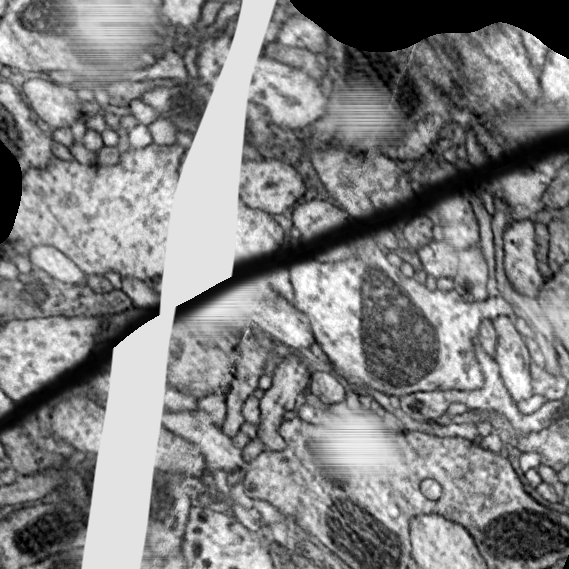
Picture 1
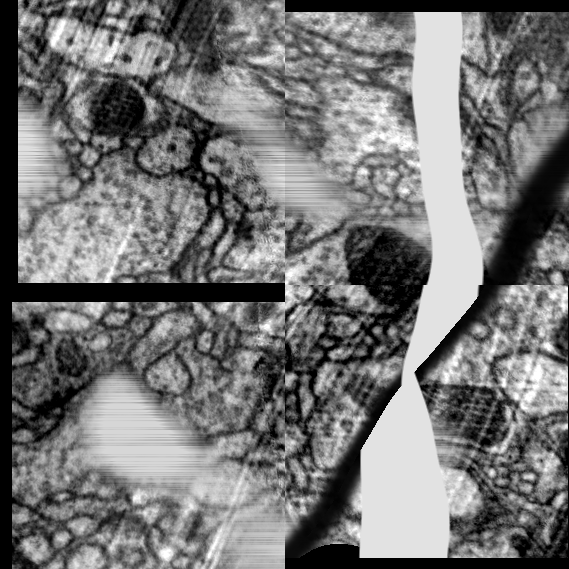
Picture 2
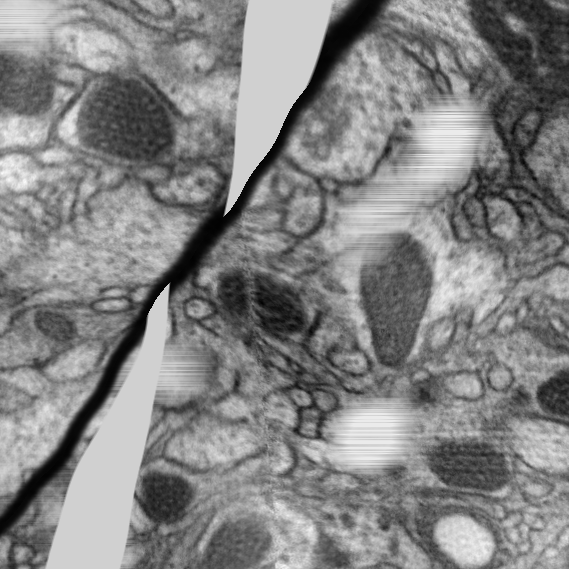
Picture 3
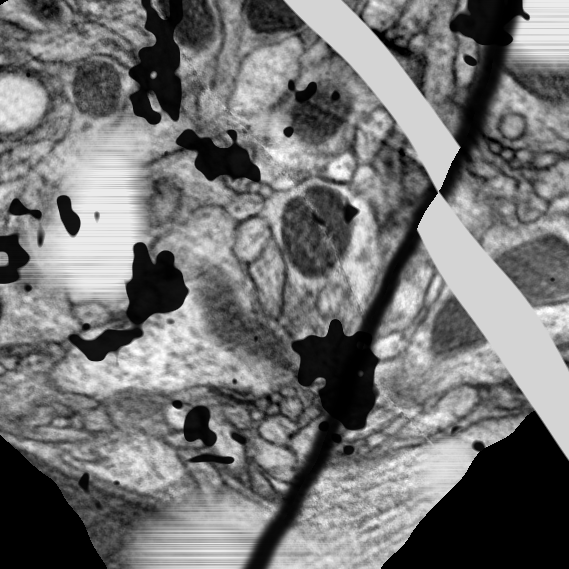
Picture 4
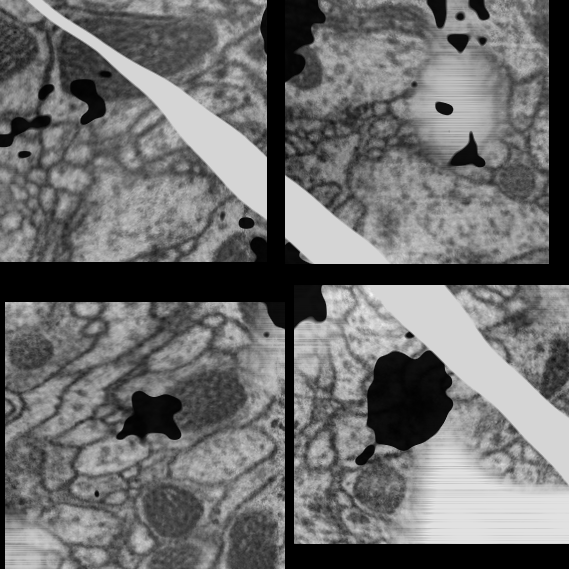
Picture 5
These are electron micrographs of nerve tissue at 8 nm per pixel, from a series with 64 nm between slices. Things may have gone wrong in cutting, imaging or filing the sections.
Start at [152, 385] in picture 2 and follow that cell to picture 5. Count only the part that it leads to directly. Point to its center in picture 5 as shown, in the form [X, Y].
[179, 354]

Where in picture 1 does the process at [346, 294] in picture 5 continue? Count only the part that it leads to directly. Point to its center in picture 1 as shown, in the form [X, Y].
[326, 387]

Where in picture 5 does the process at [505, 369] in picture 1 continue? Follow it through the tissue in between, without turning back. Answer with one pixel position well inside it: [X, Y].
[494, 154]

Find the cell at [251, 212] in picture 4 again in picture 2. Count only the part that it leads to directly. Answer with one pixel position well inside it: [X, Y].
[349, 352]

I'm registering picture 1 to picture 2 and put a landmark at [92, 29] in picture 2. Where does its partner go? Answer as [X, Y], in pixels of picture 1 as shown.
[208, 25]

